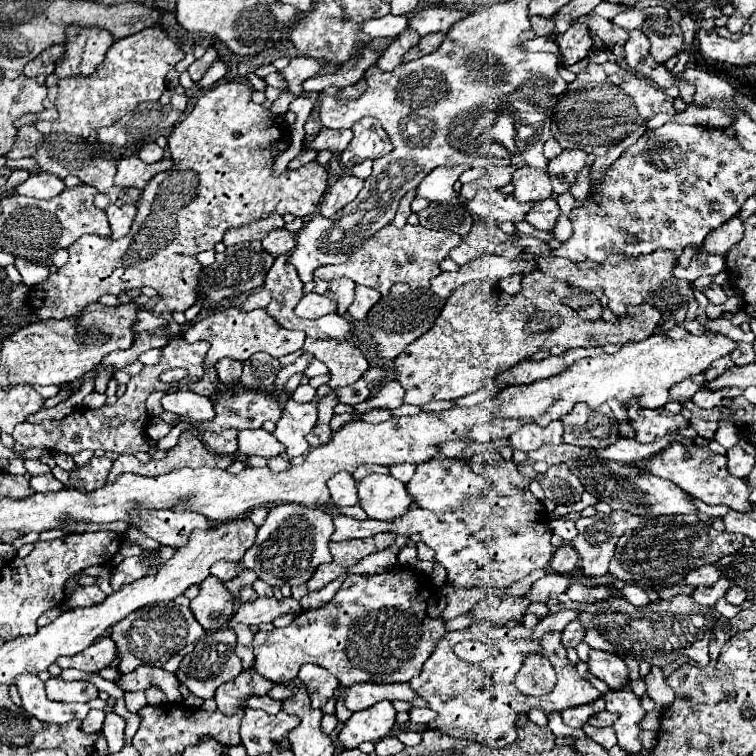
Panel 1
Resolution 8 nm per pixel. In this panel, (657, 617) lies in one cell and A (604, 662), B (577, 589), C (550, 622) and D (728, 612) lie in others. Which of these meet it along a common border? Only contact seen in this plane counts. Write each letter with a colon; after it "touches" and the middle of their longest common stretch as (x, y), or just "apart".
A: touches (604, 650)
B: touches (587, 603)
C: touches (570, 608)
D: touches (717, 611)

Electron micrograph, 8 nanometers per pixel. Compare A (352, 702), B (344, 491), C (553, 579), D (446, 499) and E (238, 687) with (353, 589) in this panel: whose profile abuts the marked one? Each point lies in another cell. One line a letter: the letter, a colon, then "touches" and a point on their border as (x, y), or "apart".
A: touches (377, 682)
B: apart
C: apart
D: apart
E: touches (263, 676)

